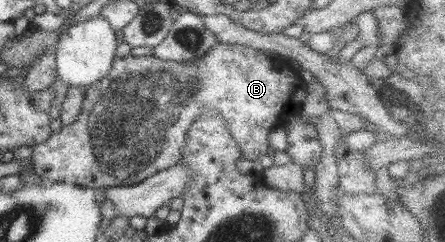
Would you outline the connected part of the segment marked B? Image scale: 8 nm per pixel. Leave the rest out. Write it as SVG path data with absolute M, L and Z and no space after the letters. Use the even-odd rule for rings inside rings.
M218 43L213 47L213 50L209 51L206 55L181 63L177 61L162 61L153 55L134 57L128 54L124 58L114 58L106 77L86 87L87 90L85 91L82 111L77 120L74 123L70 123L70 126L62 127L60 133L53 134L49 139L46 139L46 142L34 146L34 152L31 156L32 167L36 175L40 176L40 178L47 183L64 182L76 184L84 188L92 188L96 193L108 187L136 185L150 178L152 175L155 175L157 172L170 169L180 163L182 150L184 149L184 145L186 145L186 141L188 141L187 133L190 131L190 127L194 125L194 122L196 122L196 119L198 119L198 115L202 113L202 109L214 109L214 111L218 111L218 115L226 121L226 127L228 127L232 138L240 147L244 159L250 159L252 161L258 160L258 157L264 154L266 155L268 151L268 137L272 129L276 130L277 128L284 127L288 125L292 119L300 116L300 106L306 101L306 97L308 97L309 94L309 84L303 79L301 74L303 69L304 68L298 65L294 59L290 59L290 57L282 57L282 55L271 57L266 55L262 50L241 44L229 43Z

